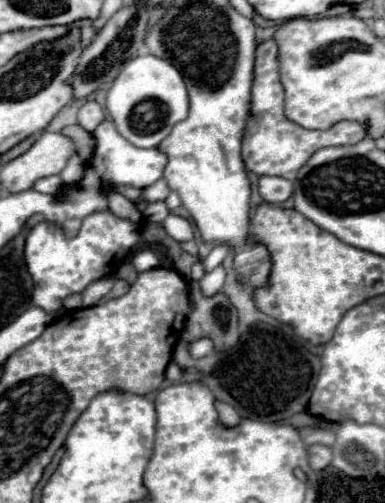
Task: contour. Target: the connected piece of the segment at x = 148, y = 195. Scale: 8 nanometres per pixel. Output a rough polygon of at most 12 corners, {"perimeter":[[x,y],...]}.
{"perimeter":[[161,178],[143,190],[143,204],[145,210],[153,200],[165,200],[169,194],[167,182]]}

